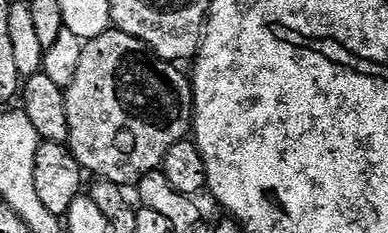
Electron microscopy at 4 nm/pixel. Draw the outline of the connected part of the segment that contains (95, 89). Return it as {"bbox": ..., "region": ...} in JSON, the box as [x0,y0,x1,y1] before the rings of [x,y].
{"bbox":[65,27,193,187],"region":[[[111,27],[103,35],[82,44],[81,54],[79,55],[79,71],[75,71],[75,79],[65,90],[65,102],[67,103],[67,127],[69,128],[67,144],[86,174],[94,173],[94,178],[109,181],[111,184],[120,187],[136,186],[141,178],[146,177],[151,172],[160,170],[167,151],[171,151],[171,147],[175,147],[175,143],[186,140],[190,136],[193,128],[193,83],[186,74],[184,77],[177,69],[180,68],[174,62],[165,61],[142,41],[127,35],[122,29],[116,27]]]}

